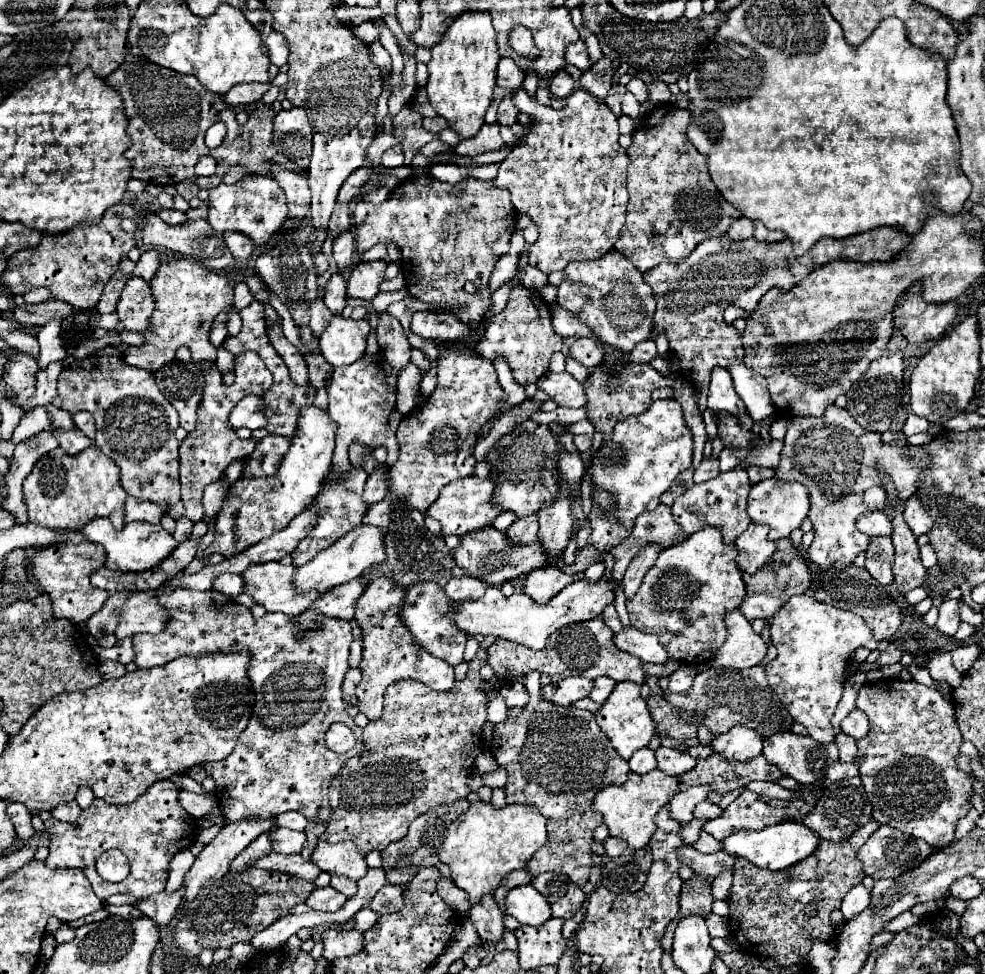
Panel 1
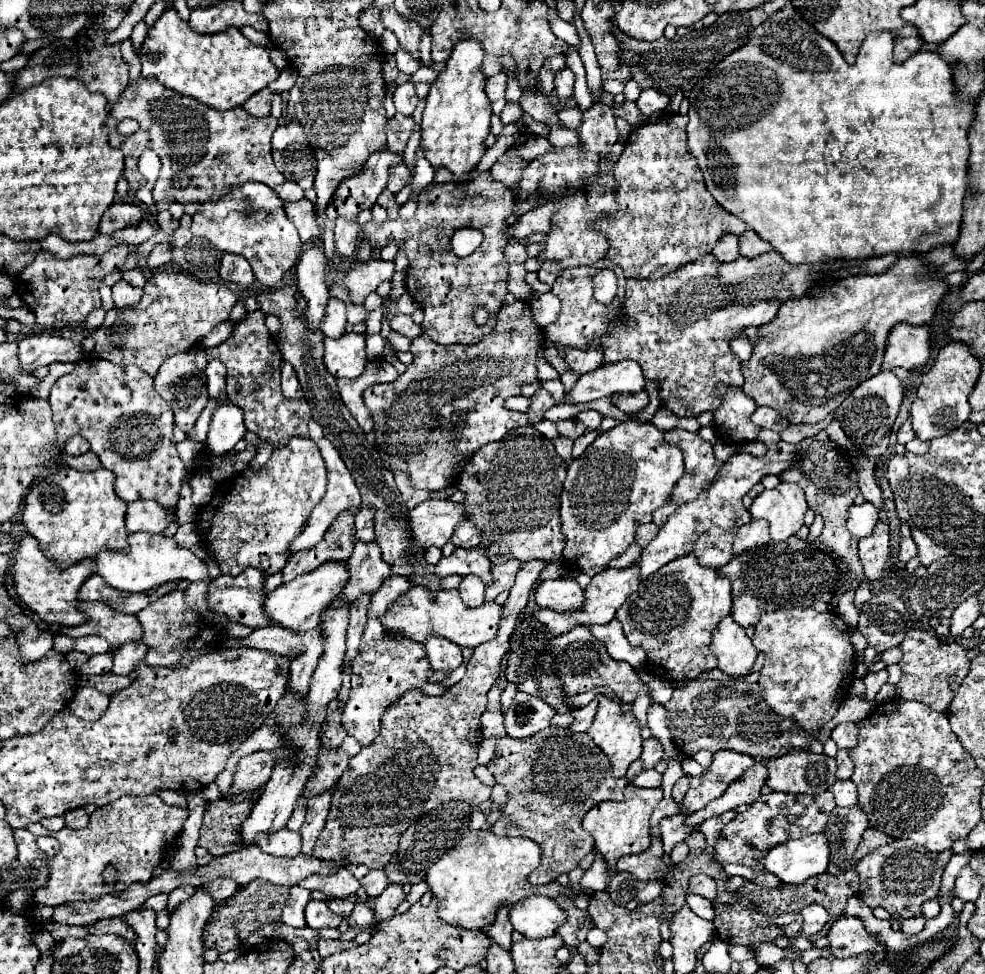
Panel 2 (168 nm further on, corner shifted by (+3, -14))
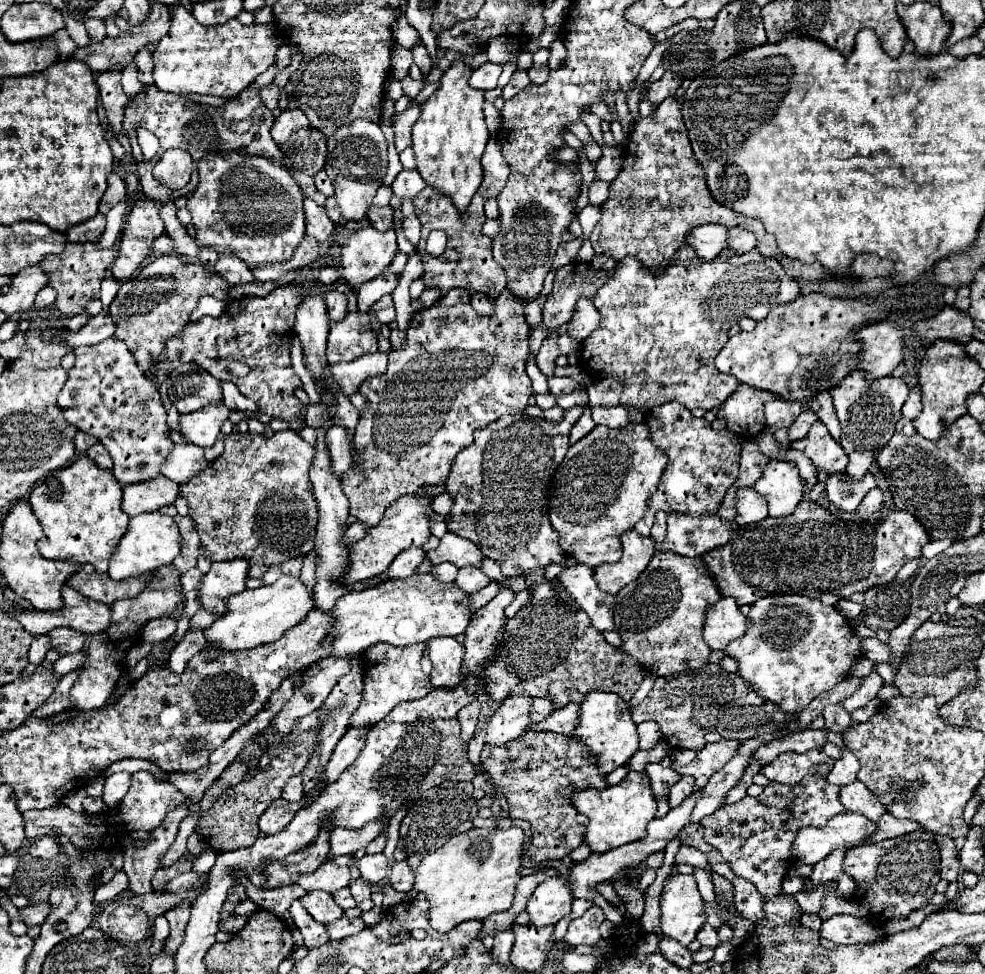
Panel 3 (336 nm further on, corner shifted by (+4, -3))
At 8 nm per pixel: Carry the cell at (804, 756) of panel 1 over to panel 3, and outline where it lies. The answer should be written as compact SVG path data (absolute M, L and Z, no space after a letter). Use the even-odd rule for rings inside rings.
M811 749L809 753L783 753L775 761L767 763L761 773L775 783L797 785L807 773L827 777L833 769L833 759L829 759L823 749Z

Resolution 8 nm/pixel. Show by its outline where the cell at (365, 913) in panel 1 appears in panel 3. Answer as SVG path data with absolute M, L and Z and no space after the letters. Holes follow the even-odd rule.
M357 877L349 883L349 889L351 889L351 895L355 897L357 903L365 901L365 899L371 899L371 881L363 879L363 877Z

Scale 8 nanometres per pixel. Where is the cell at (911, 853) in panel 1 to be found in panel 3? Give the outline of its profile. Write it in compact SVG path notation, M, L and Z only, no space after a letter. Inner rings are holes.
M925 831L849 849L843 859L843 871L855 881L855 893L851 897L835 895L833 881L833 887L823 897L819 917L825 921L833 915L847 913L877 927L889 919L905 919L909 913L923 909L935 893L935 887L939 883L939 859L939 847L933 835Z

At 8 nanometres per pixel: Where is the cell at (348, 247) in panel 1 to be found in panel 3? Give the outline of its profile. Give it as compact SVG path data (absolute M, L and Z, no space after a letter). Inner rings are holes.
M357 119L335 129L335 133L327 139L325 173L335 185L335 197L341 207L341 217L345 217L347 221L359 221L361 217L365 217L367 207L381 187L379 181L383 181L383 177L387 175L387 163L387 141L379 123Z

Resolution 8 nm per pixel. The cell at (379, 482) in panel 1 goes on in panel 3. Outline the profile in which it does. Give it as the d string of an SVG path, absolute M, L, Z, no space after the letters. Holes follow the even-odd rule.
M353 523L343 535L341 535L341 543L345 543L345 545L353 545L353 543L357 543L359 539L363 539L365 537L365 533L367 533L367 527L363 525L363 523Z

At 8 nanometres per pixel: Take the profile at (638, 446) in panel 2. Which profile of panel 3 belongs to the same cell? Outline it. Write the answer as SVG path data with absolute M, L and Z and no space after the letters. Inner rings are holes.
M645 423L629 425L627 429L603 429L595 427L587 437L569 447L565 461L557 467L549 487L549 521L559 533L559 545L563 551L591 567L619 561L621 535L635 527L647 509L647 499L655 493L659 477L665 469L667 455L653 445Z

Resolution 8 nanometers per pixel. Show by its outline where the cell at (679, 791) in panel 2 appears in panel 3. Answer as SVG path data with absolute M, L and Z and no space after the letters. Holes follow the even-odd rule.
M683 777L679 783L675 783L671 789L669 789L669 805L675 807L675 805L681 805L681 801L685 801L695 789L695 779L693 777Z

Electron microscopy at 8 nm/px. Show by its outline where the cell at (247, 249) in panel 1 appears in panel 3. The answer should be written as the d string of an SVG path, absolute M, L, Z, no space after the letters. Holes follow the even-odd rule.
M219 257L215 271L227 281L229 287L237 287L237 285L245 285L253 281L251 269L243 265L243 261L239 261L237 257Z

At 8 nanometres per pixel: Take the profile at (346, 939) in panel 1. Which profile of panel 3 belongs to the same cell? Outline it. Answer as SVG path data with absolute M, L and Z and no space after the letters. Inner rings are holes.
M341 917L333 923L327 925L327 931L331 933L331 939L343 939L343 937L349 937L349 935L355 935L359 931L365 929L365 923L361 921L361 917L357 919L349 919L349 917Z

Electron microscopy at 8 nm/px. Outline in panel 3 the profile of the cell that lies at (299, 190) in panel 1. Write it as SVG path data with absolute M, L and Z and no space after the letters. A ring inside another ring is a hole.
M305 199L305 219L307 219L307 235L315 237L317 241L325 241L335 229L335 223L327 217L325 207L319 207L311 199Z

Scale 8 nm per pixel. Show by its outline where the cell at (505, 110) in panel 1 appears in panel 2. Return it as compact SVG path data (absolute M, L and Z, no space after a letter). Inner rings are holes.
M508 102L508 104L504 106L502 114L500 114L500 120L502 120L502 124L506 126L506 124L516 122L520 116L522 116L522 108L520 108L520 104L518 104L518 102Z

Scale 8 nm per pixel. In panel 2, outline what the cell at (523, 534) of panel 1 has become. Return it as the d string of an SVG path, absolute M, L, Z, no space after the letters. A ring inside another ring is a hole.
M510 556L510 558L508 558L506 562L502 562L502 564L496 564L496 566L492 568L494 584L486 588L486 600L494 600L500 592L510 590L512 584L514 584L514 576L516 576L516 572L520 570L520 566L522 566L522 562L516 560L514 556Z

